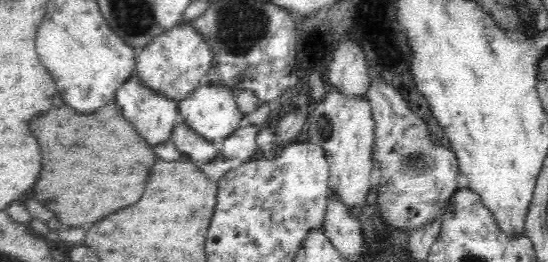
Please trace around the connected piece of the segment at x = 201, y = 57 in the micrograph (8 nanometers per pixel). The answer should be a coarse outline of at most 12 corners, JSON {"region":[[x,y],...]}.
{"region":[[191,22],[148,43],[134,79],[175,102],[203,85],[211,48]]}

